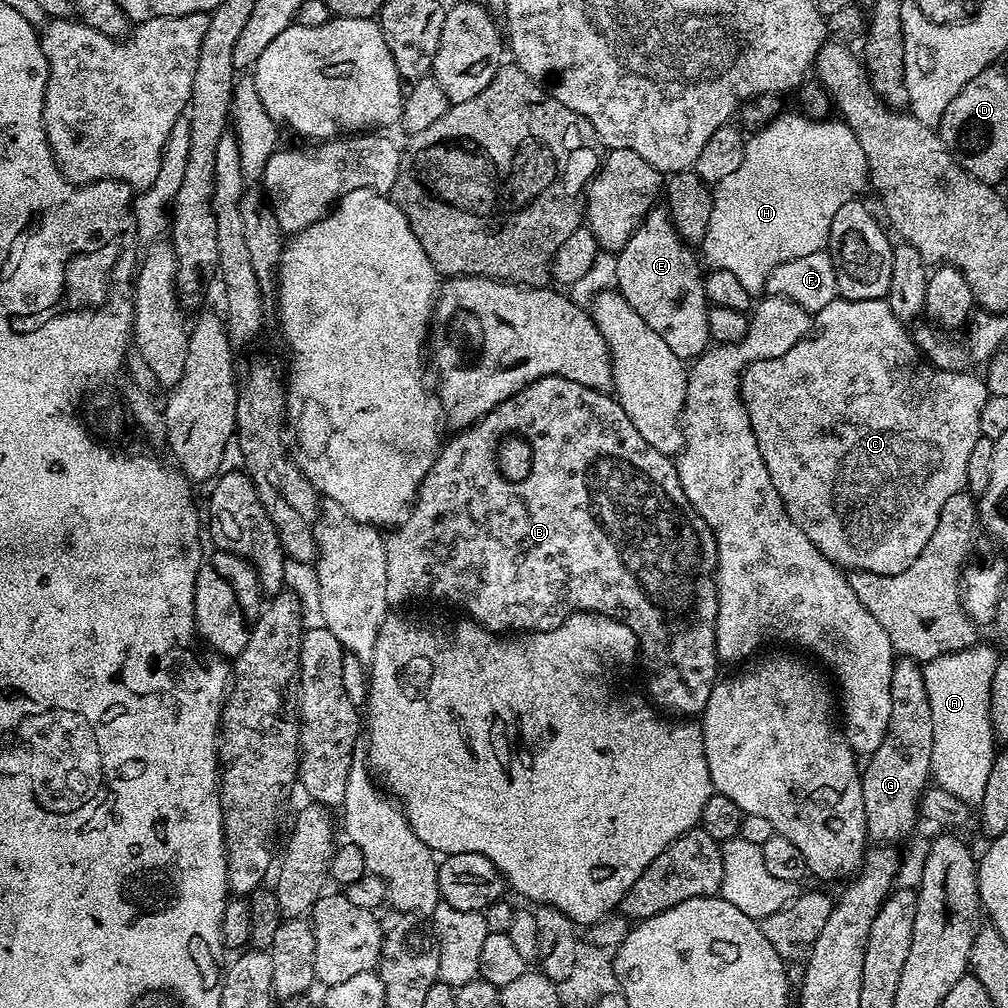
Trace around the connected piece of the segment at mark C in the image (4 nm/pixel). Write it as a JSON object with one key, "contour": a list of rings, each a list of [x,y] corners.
{"contour":[[[837,298],[830,302],[830,306],[822,306],[822,310],[815,313],[814,331],[802,342],[798,342],[798,346],[790,346],[782,358],[766,358],[762,362],[754,362],[740,377],[740,396],[748,411],[754,438],[758,438],[762,462],[766,462],[766,470],[770,470],[770,482],[774,482],[774,490],[778,490],[786,514],[790,514],[802,534],[814,542],[822,555],[841,570],[869,572],[875,576],[902,574],[902,570],[906,570],[910,562],[922,554],[926,542],[930,542],[930,534],[934,534],[934,526],[938,526],[938,514],[942,514],[945,502],[954,494],[967,489],[966,466],[970,462],[970,450],[974,450],[982,438],[978,418],[982,418],[982,406],[986,406],[990,395],[987,383],[965,370],[936,368],[929,364],[908,331],[894,310],[890,310],[887,299]]]}

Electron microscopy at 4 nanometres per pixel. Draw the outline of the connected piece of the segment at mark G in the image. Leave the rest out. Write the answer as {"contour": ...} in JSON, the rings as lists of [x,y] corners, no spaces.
{"contour":[[[900,658],[893,663],[890,678],[890,726],[882,746],[867,757],[860,773],[862,806],[866,814],[868,840],[880,846],[896,846],[916,828],[920,800],[929,787],[933,723],[927,698],[923,667],[917,661]]]}

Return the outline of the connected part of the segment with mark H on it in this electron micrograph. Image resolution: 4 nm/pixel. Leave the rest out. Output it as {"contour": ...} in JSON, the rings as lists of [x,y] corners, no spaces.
{"contour":[[[781,111],[773,116],[759,130],[753,131],[756,132],[753,136],[749,135],[747,137],[742,166],[738,166],[738,170],[734,170],[734,174],[728,175],[727,178],[722,178],[712,188],[710,226],[706,230],[702,241],[702,249],[704,248],[704,256],[702,252],[703,263],[709,269],[721,268],[722,270],[730,270],[730,274],[734,274],[738,278],[738,282],[742,282],[742,286],[746,286],[746,290],[753,294],[760,294],[765,291],[768,275],[778,266],[782,266],[782,262],[790,262],[794,258],[802,258],[806,254],[825,251],[828,246],[830,222],[834,222],[834,214],[838,214],[838,210],[842,210],[842,206],[846,206],[846,202],[857,199],[861,195],[860,191],[863,190],[864,184],[866,188],[866,185],[869,183],[866,154],[862,150],[858,138],[854,138],[854,134],[849,130],[847,124],[836,118],[809,118],[799,111],[797,111],[798,113],[783,112]]]}

